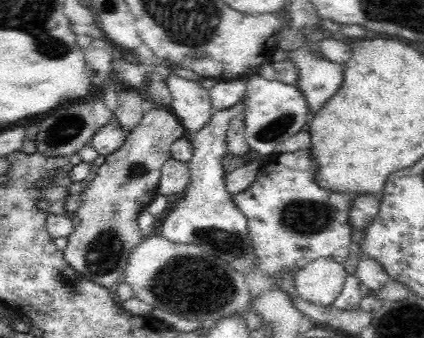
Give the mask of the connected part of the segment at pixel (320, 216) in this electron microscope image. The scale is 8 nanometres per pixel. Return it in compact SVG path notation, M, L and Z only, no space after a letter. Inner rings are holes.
M309 148L273 154L265 163L262 163L259 174L251 186L245 192L232 196L236 208L248 221L248 235L257 257L255 266L267 276L275 277L277 272L287 268L304 267L316 258L330 258L341 264L349 258L349 246L351 246L355 229L349 222L349 214L355 196L319 187L317 167L316 160L310 157Z

